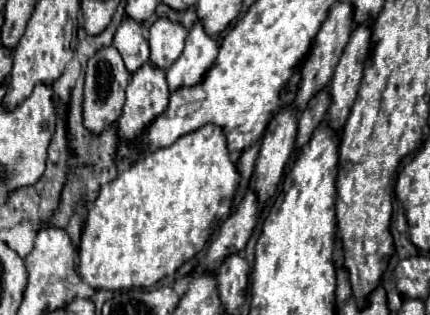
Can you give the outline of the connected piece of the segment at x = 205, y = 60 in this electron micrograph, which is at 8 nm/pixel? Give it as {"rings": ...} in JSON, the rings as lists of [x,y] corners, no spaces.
{"rings":[[[199,22],[189,30],[185,40],[185,50],[167,70],[167,84],[169,92],[181,86],[195,86],[201,82],[209,66],[213,66],[219,52],[219,44],[215,38],[207,36]]]}

